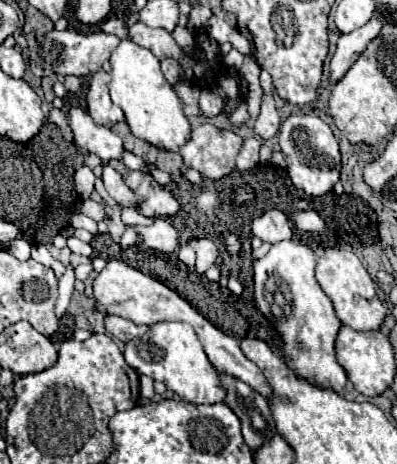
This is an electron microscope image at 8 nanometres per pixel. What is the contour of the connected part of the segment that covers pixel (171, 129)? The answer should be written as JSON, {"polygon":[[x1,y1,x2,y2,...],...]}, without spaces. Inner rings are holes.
{"polygon":[[121,41,111,53,111,101,117,103,131,127,131,133,163,151,179,151,191,137,191,125,183,113,183,103,161,73,159,59,133,41]]}

